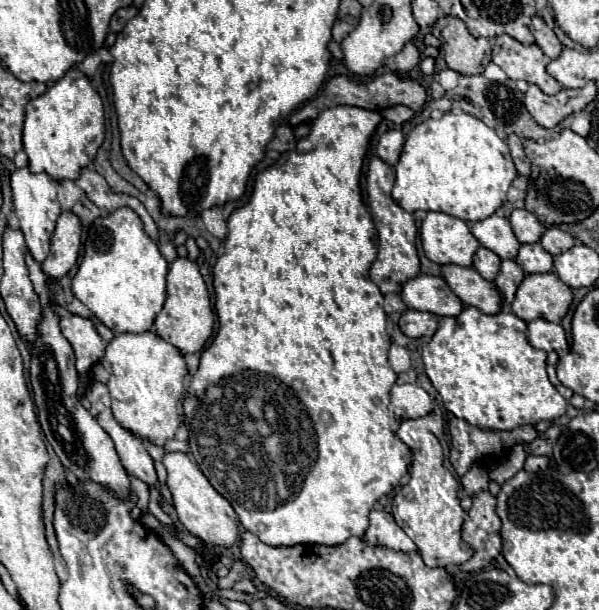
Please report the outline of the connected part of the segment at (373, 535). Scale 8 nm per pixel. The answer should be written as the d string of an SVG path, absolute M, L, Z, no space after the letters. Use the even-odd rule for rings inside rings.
M373 510L369 514L369 528L363 536L369 544L381 544L391 550L411 552L415 550L415 542L397 526L393 516L385 510Z

